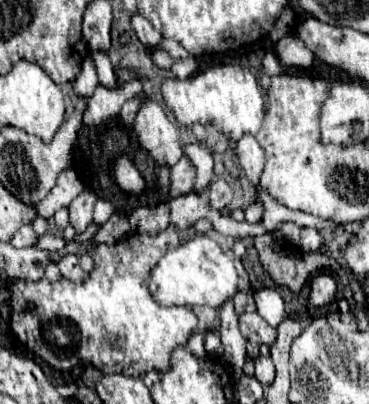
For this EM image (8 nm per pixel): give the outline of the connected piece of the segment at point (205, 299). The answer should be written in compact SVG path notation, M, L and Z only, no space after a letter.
M210 236L190 238L186 244L168 250L152 270L150 292L164 306L210 306L220 308L238 292L238 274L234 262Z

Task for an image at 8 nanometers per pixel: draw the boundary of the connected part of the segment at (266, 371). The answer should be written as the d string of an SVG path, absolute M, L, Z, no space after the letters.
M266 354L266 356L258 356L258 358L254 360L254 364L256 364L256 374L254 374L254 378L256 378L260 384L268 386L268 384L274 380L274 376L276 376L272 358L270 358L268 354Z

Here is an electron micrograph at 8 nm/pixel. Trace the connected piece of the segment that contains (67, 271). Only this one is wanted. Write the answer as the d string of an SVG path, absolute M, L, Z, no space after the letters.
M74 254L62 256L62 260L58 262L58 266L60 266L62 276L68 278L68 280L72 280L72 282L84 282L86 276L88 276L86 272L82 272L82 268L80 268L80 264L78 264L78 258L76 258Z

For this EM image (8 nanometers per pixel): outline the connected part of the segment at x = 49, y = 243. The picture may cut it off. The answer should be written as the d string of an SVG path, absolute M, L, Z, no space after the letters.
M46 232L46 234L38 236L38 240L36 240L36 244L34 244L34 246L36 246L36 248L42 248L42 250L62 250L62 248L66 246L66 240Z

